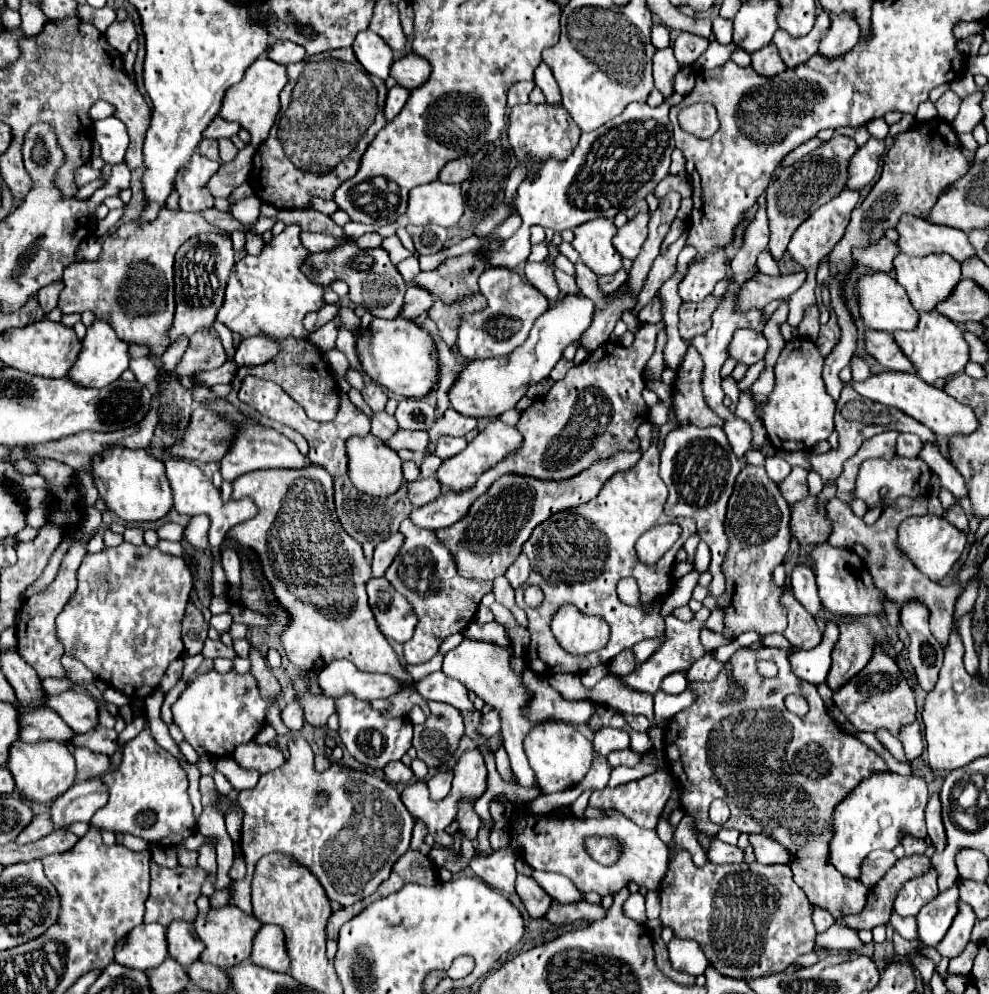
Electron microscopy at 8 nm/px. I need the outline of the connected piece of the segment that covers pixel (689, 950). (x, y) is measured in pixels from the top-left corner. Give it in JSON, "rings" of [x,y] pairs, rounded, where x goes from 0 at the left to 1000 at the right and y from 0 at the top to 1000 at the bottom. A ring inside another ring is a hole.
{"rings":[[[681,942],[675,948],[675,958],[677,958],[677,968],[679,968],[681,976],[708,982],[708,980],[712,980],[712,976],[716,972],[712,958],[700,946],[690,946],[690,944]]]}

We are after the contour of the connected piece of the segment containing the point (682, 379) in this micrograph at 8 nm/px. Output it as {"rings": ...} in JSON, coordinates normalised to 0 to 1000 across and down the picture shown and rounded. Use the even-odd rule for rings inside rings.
{"rings":[[[698,350],[681,384],[681,406],[686,427],[704,427],[704,429],[730,429],[730,421],[726,421],[712,404],[708,378],[710,378],[710,360]]]}

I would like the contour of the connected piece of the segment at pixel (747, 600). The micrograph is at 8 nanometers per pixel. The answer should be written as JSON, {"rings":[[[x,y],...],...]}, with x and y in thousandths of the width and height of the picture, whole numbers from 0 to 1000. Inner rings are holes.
{"rings":[[[752,469],[744,481],[732,527],[738,545],[732,561],[734,596],[726,606],[736,622],[732,640],[744,642],[756,634],[766,638],[793,638],[797,628],[795,616],[787,606],[789,592],[781,590],[779,577],[791,567],[799,551],[799,517],[797,505],[791,501],[785,485],[777,481],[772,469]]]}

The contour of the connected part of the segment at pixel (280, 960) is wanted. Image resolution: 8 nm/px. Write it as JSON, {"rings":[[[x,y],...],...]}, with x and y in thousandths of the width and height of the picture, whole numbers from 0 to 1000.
{"rings":[[[267,930],[257,944],[257,954],[253,966],[259,972],[277,976],[277,978],[291,978],[293,964],[287,952],[287,938],[283,932]]]}

